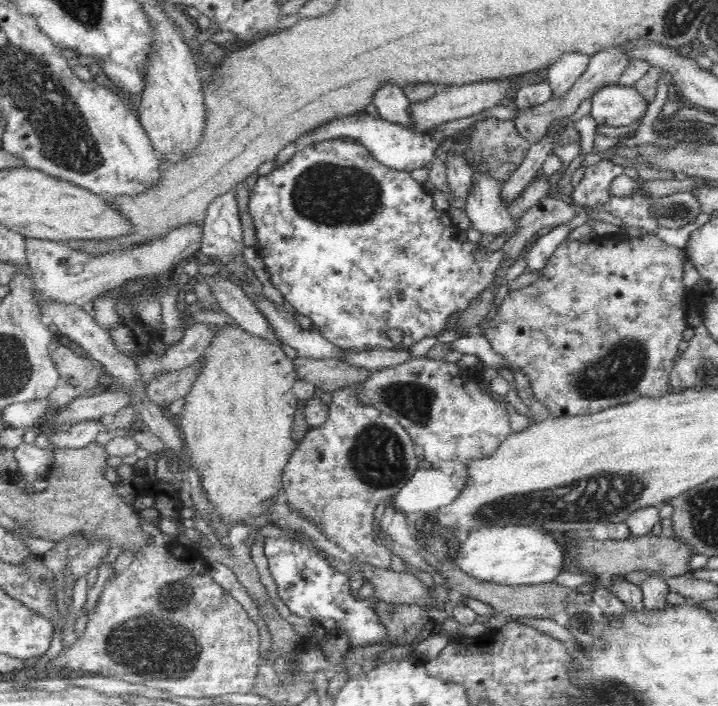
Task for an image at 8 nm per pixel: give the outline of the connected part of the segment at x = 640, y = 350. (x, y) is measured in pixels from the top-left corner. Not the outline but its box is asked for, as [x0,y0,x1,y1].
[482,234,688,417]

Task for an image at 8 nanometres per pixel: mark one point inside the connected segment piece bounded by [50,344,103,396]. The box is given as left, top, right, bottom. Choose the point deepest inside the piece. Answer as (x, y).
(82, 372)

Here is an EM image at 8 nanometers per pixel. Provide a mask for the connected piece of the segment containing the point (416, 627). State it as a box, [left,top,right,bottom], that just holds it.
[377,600,432,644]

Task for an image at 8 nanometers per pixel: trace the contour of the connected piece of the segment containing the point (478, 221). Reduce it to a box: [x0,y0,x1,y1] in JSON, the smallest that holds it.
[464,173,516,239]

